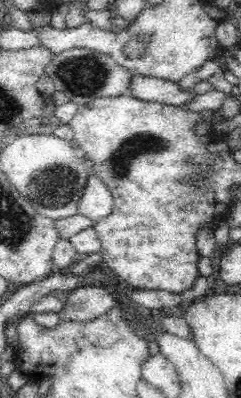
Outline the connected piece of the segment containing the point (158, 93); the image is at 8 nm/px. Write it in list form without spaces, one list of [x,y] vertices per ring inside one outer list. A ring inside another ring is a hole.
[[[137,73],[131,75],[129,91],[130,96],[139,101],[155,101],[167,105],[187,104],[196,96],[192,90],[179,89],[178,83]]]

